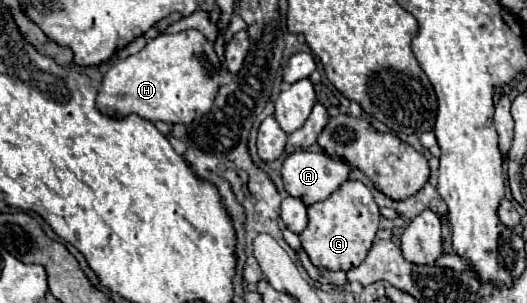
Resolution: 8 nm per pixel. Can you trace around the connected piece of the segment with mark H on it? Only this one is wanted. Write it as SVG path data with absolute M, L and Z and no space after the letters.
M186 30L178 34L160 34L134 56L126 60L118 60L102 78L102 86L96 98L98 110L112 116L112 118L126 118L130 114L138 114L150 122L168 122L168 124L190 124L194 118L204 116L210 110L216 94L218 94L218 74L220 74L220 60L214 52L214 46L198 32Z

